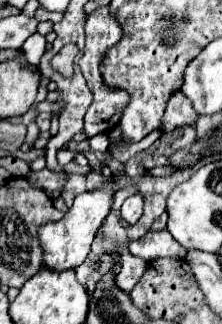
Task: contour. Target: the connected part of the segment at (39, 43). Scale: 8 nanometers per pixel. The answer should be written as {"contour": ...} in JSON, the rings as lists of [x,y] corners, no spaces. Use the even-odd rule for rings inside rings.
{"contour":[[[34,33],[34,35],[22,45],[22,51],[24,51],[26,57],[28,57],[28,63],[34,65],[34,67],[38,67],[40,57],[44,55],[44,49],[46,49],[46,39],[44,39],[44,35],[40,35],[40,33]]]}

